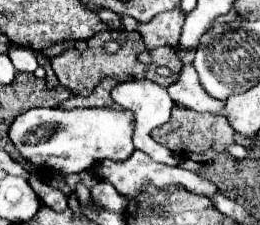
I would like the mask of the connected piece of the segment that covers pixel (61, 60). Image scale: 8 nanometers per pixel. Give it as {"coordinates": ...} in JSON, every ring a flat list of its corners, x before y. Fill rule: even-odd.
{"coordinates":[[103,31,103,33,97,33,89,39,89,45,85,51,79,51,79,49,67,49,63,51,61,55,57,55,55,59,51,59,51,65,53,65,53,71,57,75,57,79,61,81,63,87,71,89,73,93,77,95,91,95,93,89,105,79,105,77,113,77,115,81,129,81,129,79,151,79,159,85,169,85,169,83,175,83,177,77,179,77,179,71,183,67,183,61,179,59,177,55,177,49,173,47,157,47,157,49,151,49,151,57,153,57,153,63,147,65,147,63,141,63,137,61,137,55,141,51,147,51,145,43,143,43,143,37,137,33,137,31],[103,41,117,41,121,45,121,49,117,53,105,53,103,51],[157,67,169,67,173,71,171,77,161,77,157,75]]}

